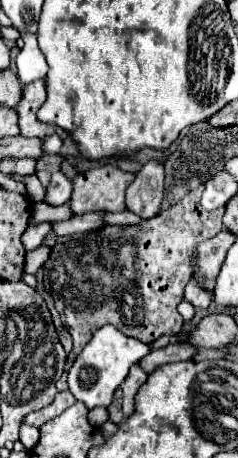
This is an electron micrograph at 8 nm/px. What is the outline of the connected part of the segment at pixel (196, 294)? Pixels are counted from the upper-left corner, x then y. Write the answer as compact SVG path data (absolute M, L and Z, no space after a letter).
M190 281L184 289L184 301L192 303L196 309L208 309L208 305L212 303L212 295L204 293L202 289L198 289L196 281Z

